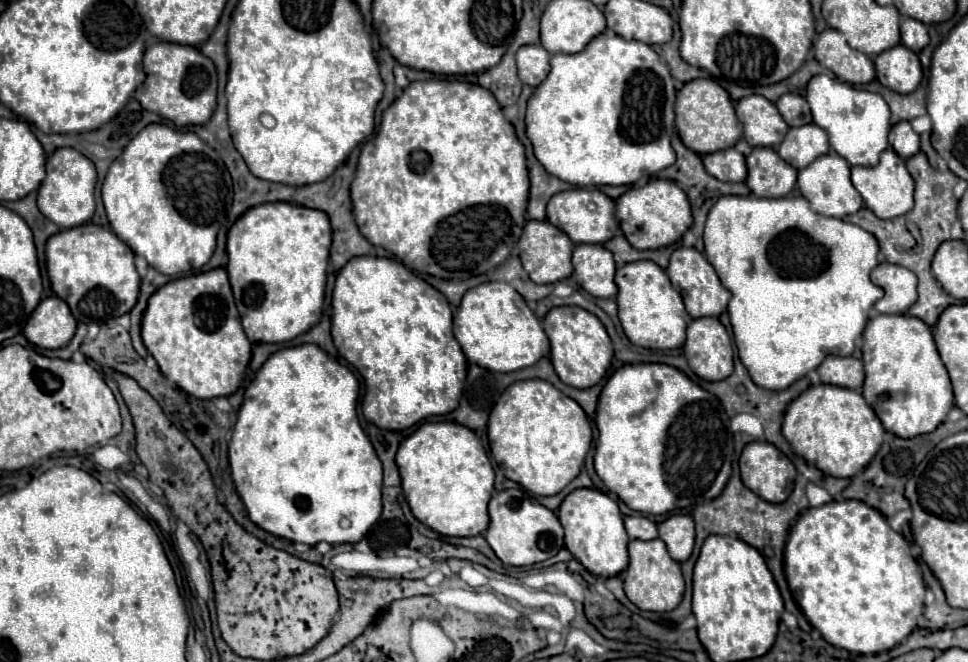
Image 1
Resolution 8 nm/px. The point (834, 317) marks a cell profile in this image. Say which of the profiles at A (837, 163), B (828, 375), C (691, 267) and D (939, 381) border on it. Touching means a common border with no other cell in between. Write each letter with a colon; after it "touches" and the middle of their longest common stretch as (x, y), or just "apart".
A: touches (815, 210)
B: touches (831, 354)
C: touches (718, 277)
D: touches (865, 326)

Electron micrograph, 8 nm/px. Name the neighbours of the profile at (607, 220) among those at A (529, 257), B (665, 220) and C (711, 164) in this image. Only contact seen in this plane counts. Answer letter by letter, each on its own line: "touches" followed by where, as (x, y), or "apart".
A: touches (561, 230)
B: touches (616, 217)
C: apart

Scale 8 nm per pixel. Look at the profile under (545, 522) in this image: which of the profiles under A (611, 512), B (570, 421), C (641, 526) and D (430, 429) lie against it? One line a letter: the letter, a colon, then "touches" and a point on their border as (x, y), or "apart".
A: touches (562, 527)
B: touches (528, 492)
C: apart
D: touches (488, 513)

